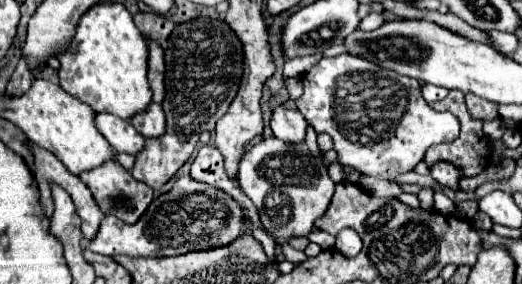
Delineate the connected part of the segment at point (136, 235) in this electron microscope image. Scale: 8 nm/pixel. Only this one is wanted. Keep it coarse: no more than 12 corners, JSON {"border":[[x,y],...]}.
{"border":[[182,176],[136,224],[106,216],[86,248],[178,256],[246,232],[240,204]]}

